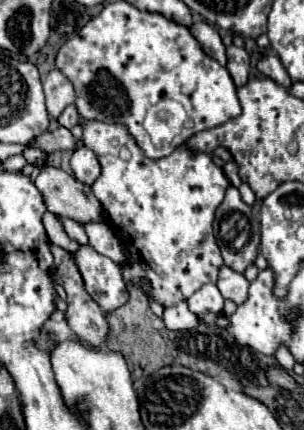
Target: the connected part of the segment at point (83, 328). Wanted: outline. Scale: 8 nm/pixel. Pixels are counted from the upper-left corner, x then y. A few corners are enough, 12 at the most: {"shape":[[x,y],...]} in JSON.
{"shape":[[54,246],[54,274],[68,294],[66,322],[86,346],[104,348],[108,320],[88,296],[66,250]]}

